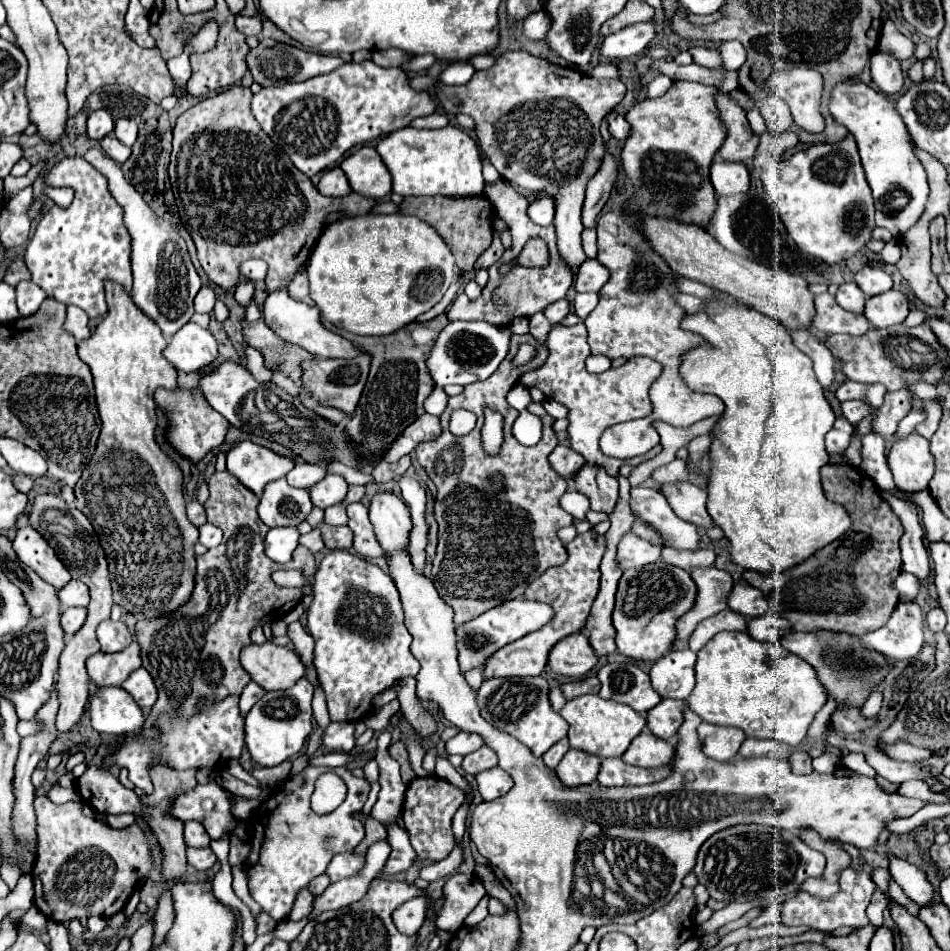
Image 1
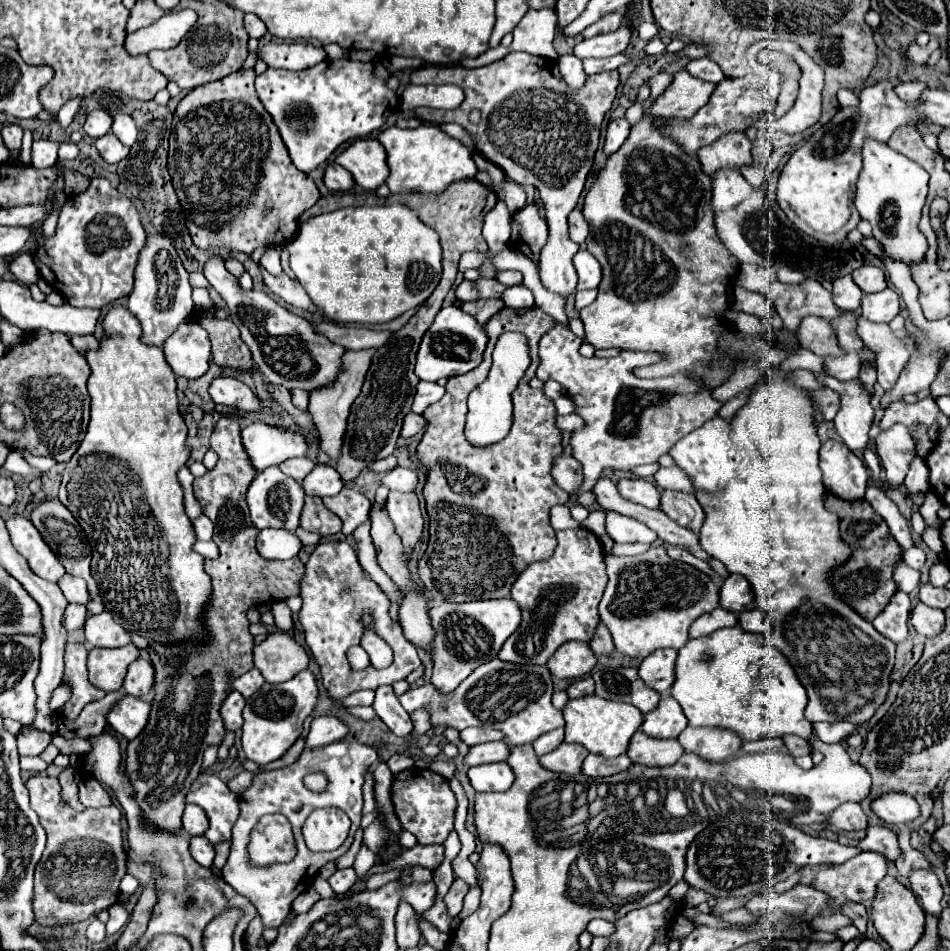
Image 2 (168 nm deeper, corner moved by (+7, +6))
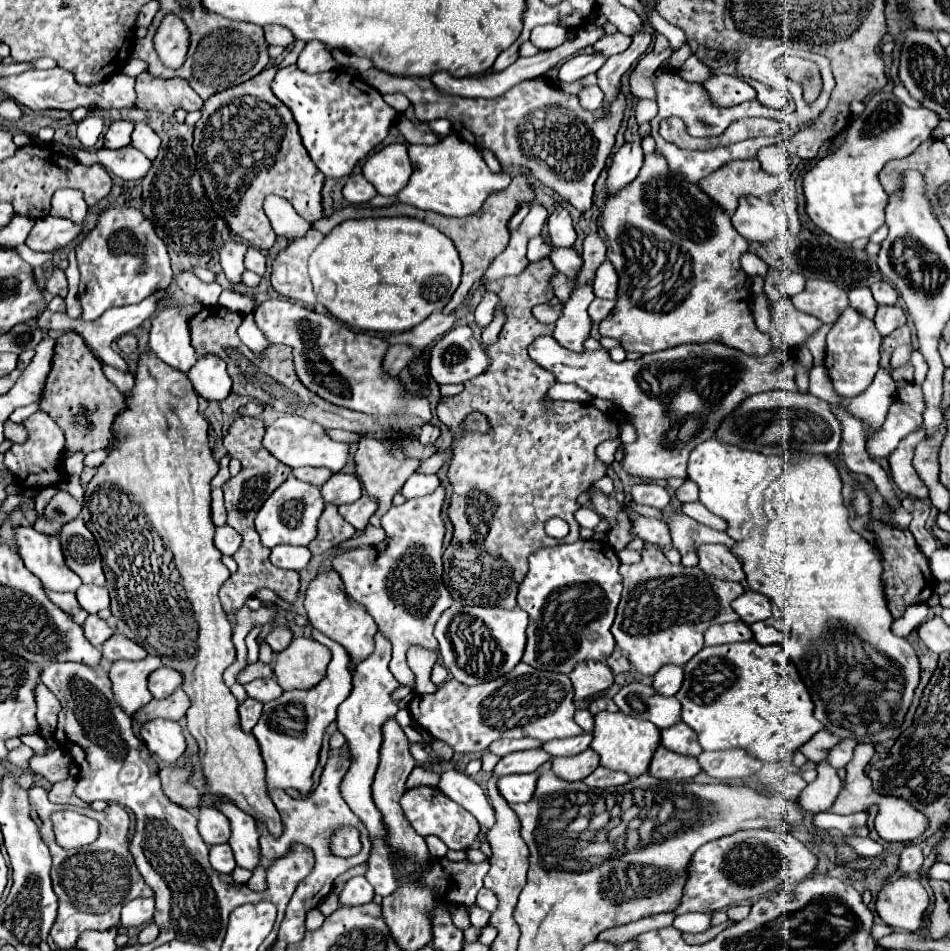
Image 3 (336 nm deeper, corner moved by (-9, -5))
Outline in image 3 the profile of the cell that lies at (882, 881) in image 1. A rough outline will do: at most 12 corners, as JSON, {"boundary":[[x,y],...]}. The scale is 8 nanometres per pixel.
{"boundary":[[920,879],[888,881],[876,901],[880,919],[916,933],[928,909]]}

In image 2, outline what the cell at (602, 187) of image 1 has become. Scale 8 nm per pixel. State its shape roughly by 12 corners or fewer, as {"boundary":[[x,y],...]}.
{"boundary":[[576,208],[568,216],[568,238],[582,244],[588,222]]}

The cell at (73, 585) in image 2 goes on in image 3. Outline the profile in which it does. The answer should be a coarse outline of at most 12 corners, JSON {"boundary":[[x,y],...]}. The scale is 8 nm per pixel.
{"boundary":[[80,585],[78,603],[88,613],[110,607],[106,587]]}

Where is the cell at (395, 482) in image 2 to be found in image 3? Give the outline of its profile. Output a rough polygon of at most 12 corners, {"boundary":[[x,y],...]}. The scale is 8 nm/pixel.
{"boundary":[[412,475],[402,487],[406,499],[424,497],[440,487],[436,475]]}

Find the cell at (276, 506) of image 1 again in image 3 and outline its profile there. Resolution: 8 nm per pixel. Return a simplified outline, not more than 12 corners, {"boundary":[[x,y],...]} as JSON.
{"boundary":[[290,475],[258,511],[270,549],[308,545],[322,511],[320,489]]}

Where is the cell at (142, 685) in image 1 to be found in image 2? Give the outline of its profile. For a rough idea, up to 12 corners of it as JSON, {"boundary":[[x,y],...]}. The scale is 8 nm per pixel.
{"boundary":[[138,658],[130,664],[124,690],[146,696],[154,684],[150,660]]}

